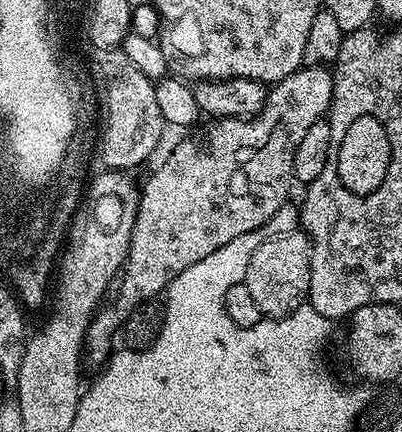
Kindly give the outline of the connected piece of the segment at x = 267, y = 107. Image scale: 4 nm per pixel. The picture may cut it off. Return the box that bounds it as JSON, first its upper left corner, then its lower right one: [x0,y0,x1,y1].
[84,65,334,364]

